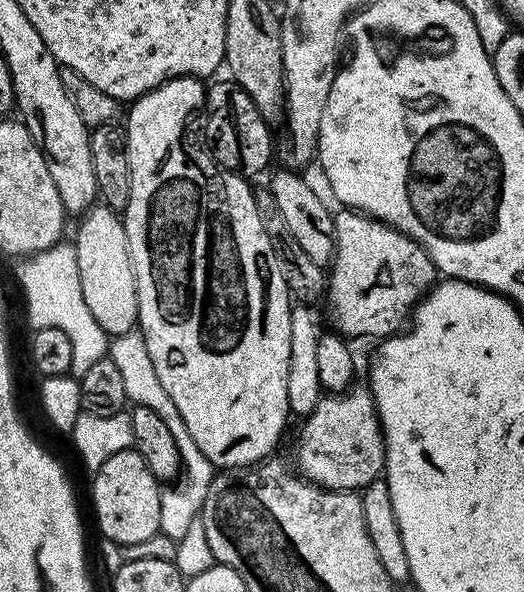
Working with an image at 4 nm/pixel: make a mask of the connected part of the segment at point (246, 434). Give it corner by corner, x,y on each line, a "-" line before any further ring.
172,78
169,82
165,82
158,89
148,92
143,98
137,99
129,107
130,115
124,121
124,129
126,132
126,155
128,156
128,164
130,165
130,195
128,196
128,204
124,211
124,221
126,224
126,235
128,236
128,252
130,259
134,265
134,275
136,276
136,292
138,293
138,325
137,329
142,331
144,336
144,344
148,344
148,356
152,356
152,364
156,368
156,376
160,379
164,392
168,392
168,396
172,399
172,404
176,404
176,412
180,412
184,424
188,428
188,433
192,436
192,440
196,440
196,448
200,448
200,452
204,452
204,456
208,456
208,460
215,468
222,470
240,470
243,466
257,466
258,463
266,461
275,453
274,450
278,446
278,441
282,438
282,433
286,430
286,418
291,417
290,405
288,404
288,352
292,352
292,295
284,272
278,263
279,253
274,249
272,240
268,236
268,232
264,232
264,224
260,212
256,208
256,200
254,199
254,190
251,183
243,178
241,174
233,174
231,170
223,170
218,165
213,154
210,153
207,143
204,141
204,111
206,108
206,91
207,87
203,85
197,78

